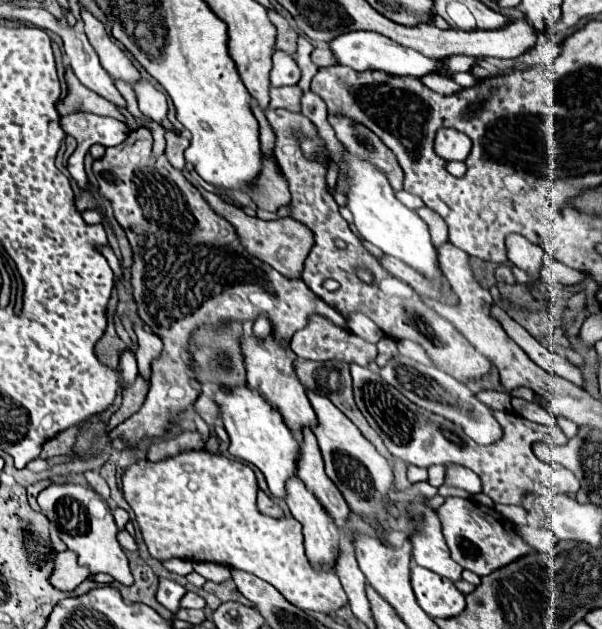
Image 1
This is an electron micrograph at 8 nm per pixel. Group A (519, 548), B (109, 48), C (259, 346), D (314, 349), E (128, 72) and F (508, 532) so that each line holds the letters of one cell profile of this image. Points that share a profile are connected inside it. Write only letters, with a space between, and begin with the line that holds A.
A F
B E
C
D

